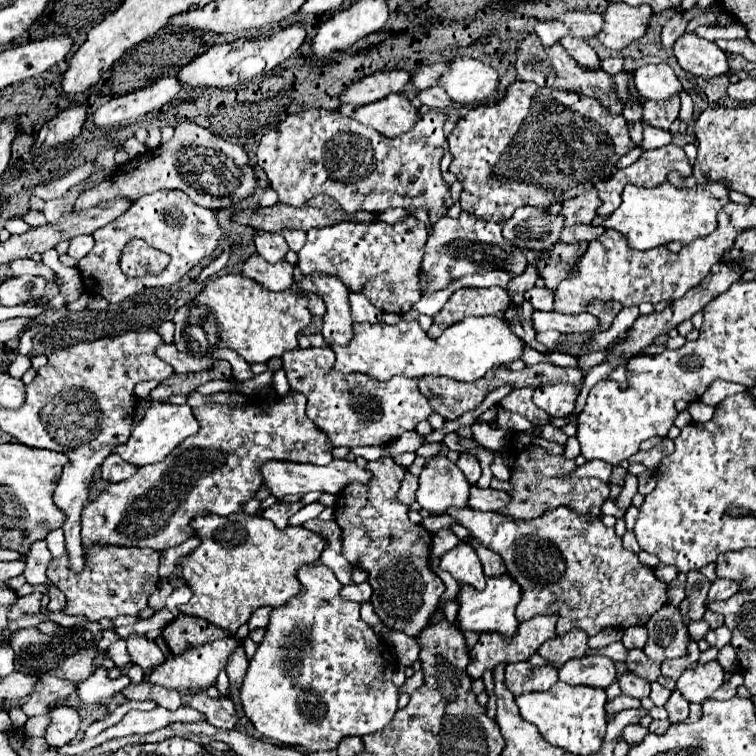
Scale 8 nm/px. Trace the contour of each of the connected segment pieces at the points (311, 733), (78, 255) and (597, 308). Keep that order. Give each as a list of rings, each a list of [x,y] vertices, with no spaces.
[[[308,563],[308,565],[304,565],[298,571],[298,579],[304,585],[300,595],[290,599],[284,607],[272,609],[272,613],[270,613],[270,625],[266,627],[266,637],[262,639],[262,643],[258,645],[256,655],[250,661],[248,673],[246,673],[244,683],[240,687],[240,699],[242,699],[242,707],[244,707],[246,717],[254,723],[254,727],[264,737],[270,737],[270,739],[276,739],[276,741],[288,743],[288,745],[298,745],[298,747],[302,747],[306,751],[326,751],[326,749],[336,749],[342,737],[348,737],[348,735],[358,735],[358,737],[370,735],[370,733],[382,731],[392,721],[392,717],[394,717],[394,713],[398,709],[398,689],[392,683],[394,657],[392,657],[392,651],[388,649],[388,645],[380,637],[376,637],[376,633],[360,619],[360,603],[342,599],[342,595],[340,595],[342,585],[340,585],[340,581],[334,577],[334,573],[326,565],[322,565],[322,563]]]
[[[80,235],[80,237],[74,237],[70,239],[70,249],[68,249],[68,255],[74,257],[76,261],[80,261],[82,257],[86,257],[90,253],[90,249],[94,247],[94,239],[90,235]]]
[[[590,303],[588,313],[596,315],[600,319],[600,329],[604,331],[604,329],[610,327],[610,323],[614,321],[614,317],[620,309],[622,309],[620,303]]]

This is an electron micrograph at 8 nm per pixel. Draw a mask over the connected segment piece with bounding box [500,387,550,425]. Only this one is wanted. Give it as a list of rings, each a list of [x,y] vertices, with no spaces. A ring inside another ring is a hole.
[[[524,387],[524,389],[512,389],[510,395],[506,395],[502,401],[500,401],[500,407],[510,411],[510,413],[520,413],[524,415],[532,425],[546,425],[548,423],[548,413],[538,409],[534,403],[532,403],[532,393],[534,389],[532,387]]]

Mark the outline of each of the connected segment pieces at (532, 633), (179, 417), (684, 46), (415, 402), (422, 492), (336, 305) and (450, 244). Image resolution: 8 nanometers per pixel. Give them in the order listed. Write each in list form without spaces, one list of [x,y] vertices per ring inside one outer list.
[[[538,615],[538,617],[532,617],[530,621],[524,621],[520,623],[518,631],[514,637],[504,637],[504,635],[498,635],[498,633],[482,633],[478,643],[472,647],[470,651],[470,665],[468,665],[468,675],[472,679],[480,679],[484,675],[484,671],[492,671],[498,663],[518,663],[518,661],[526,661],[530,655],[536,653],[536,649],[548,641],[548,639],[554,639],[556,633],[556,615]]]
[[[152,403],[152,407],[146,411],[144,419],[134,427],[130,439],[124,445],[118,445],[114,451],[126,459],[128,463],[134,463],[138,467],[148,463],[158,463],[166,459],[166,455],[180,445],[186,437],[198,433],[198,419],[194,419],[194,411],[190,405],[172,405],[172,403]]]
[[[684,33],[674,43],[674,57],[678,59],[678,65],[694,77],[712,79],[730,71],[726,53],[716,43],[700,39],[694,33]]]
[[[330,347],[286,351],[282,361],[290,389],[306,395],[306,415],[330,439],[334,447],[344,445],[352,449],[358,445],[386,445],[398,439],[404,431],[414,429],[432,413],[428,399],[418,391],[416,379],[392,377],[385,383],[378,383],[378,387],[370,393],[362,391],[360,387],[350,389],[344,375],[332,369],[334,351]]]
[[[436,455],[426,461],[420,473],[416,501],[432,515],[444,515],[450,507],[468,507],[470,487],[456,463],[448,461],[446,455]]]
[[[312,275],[304,277],[300,283],[300,289],[316,293],[324,299],[326,303],[326,313],[324,313],[324,343],[326,345],[346,345],[350,343],[354,321],[350,313],[350,299],[348,299],[348,289],[338,277],[328,277],[328,275]]]
[[[462,213],[460,219],[452,219],[444,215],[432,225],[432,233],[426,241],[426,255],[422,259],[422,273],[420,273],[420,287],[424,295],[434,291],[442,291],[450,279],[460,279],[462,275],[486,273],[494,269],[510,271],[518,277],[526,269],[528,261],[514,245],[506,243],[502,237],[502,229],[498,223],[488,223],[474,219],[470,213]]]

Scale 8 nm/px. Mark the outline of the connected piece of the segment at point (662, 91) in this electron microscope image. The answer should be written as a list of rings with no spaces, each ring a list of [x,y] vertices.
[[[668,63],[642,65],[634,73],[634,85],[646,99],[670,99],[682,93],[682,83]]]

